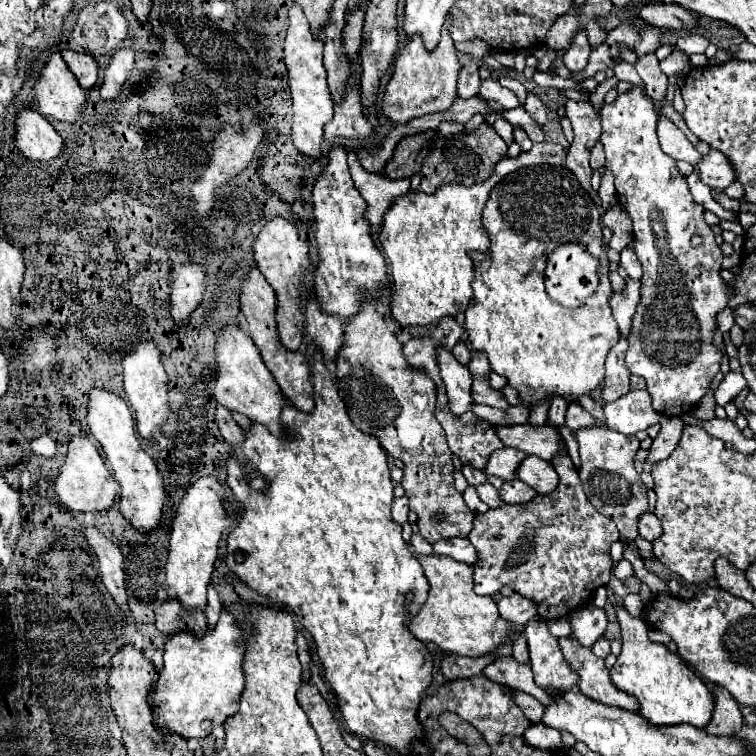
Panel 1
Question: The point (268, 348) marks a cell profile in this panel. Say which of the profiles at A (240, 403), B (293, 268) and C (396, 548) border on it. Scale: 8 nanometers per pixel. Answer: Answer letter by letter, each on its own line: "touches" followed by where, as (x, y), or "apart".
A: touches (265, 363)
B: touches (275, 311)
C: touches (312, 395)

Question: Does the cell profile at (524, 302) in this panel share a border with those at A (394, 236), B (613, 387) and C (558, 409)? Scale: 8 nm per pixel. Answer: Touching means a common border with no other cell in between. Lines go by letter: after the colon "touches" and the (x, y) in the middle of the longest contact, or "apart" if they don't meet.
A: touches (483, 227)
B: touches (605, 359)
C: touches (562, 397)

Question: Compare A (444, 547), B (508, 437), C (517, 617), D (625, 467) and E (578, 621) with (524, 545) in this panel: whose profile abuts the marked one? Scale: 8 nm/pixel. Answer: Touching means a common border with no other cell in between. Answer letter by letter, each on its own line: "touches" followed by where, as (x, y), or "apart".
A: touches (473, 548)
B: touches (556, 452)
C: touches (529, 600)
D: touches (595, 507)
E: touches (577, 607)

